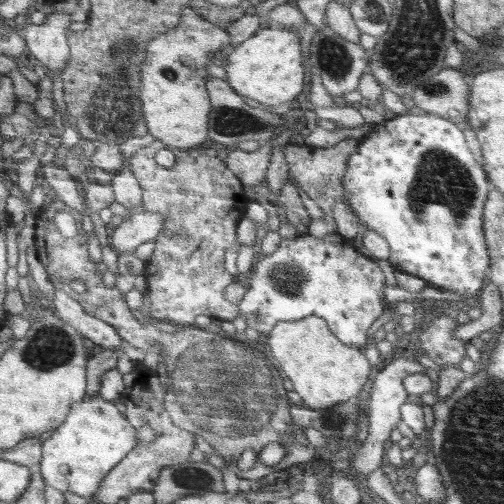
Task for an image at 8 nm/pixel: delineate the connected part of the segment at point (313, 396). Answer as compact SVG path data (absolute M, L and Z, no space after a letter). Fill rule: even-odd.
M320 316L304 317L296 322L279 322L263 340L274 363L285 378L292 381L303 405L314 410L327 409L356 397L370 376L367 356L356 347L345 346L327 327L327 320Z

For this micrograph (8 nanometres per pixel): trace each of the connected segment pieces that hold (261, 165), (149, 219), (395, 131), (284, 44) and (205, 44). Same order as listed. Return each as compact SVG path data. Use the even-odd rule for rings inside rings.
M270 144L261 145L259 149L253 152L235 147L229 149L229 153L223 159L223 162L242 184L258 185L264 181L264 176L267 173L271 150Z
M137 209L130 219L124 218L119 226L111 228L109 243L118 256L135 252L140 244L158 238L164 220L164 214Z
M434 114L425 115L398 115L388 120L383 120L378 124L370 124L374 127L372 134L361 139L360 146L350 154L348 158L348 168L346 174L342 176L344 185L344 199L350 205L350 209L360 217L362 224L366 228L378 232L382 238L388 242L389 258L387 261L393 265L396 271L414 275L426 281L428 287L442 288L452 293L457 293L465 298L479 294L486 285L487 276L491 269L490 252L488 251L487 236L484 231L483 209L486 206L486 176L484 170L472 162L472 154L464 142L462 132L454 126L451 119L445 119Z
M264 25L242 44L238 44L222 66L230 87L244 98L257 100L263 107L275 109L304 90L300 36L292 30L272 29Z
M188 5L176 28L161 34L147 48L147 61L142 68L142 103L147 132L166 146L198 148L208 135L211 99L207 89L210 56L218 48L227 48L230 36Z

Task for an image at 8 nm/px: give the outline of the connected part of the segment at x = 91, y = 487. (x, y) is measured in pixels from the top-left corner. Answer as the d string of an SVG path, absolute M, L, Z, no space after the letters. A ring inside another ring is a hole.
M86 396L83 401L73 406L63 424L54 429L54 433L42 443L42 460L38 464L38 469L47 485L60 492L74 492L88 499L92 494L98 493L106 476L136 445L136 428L117 410L112 401L100 396Z

